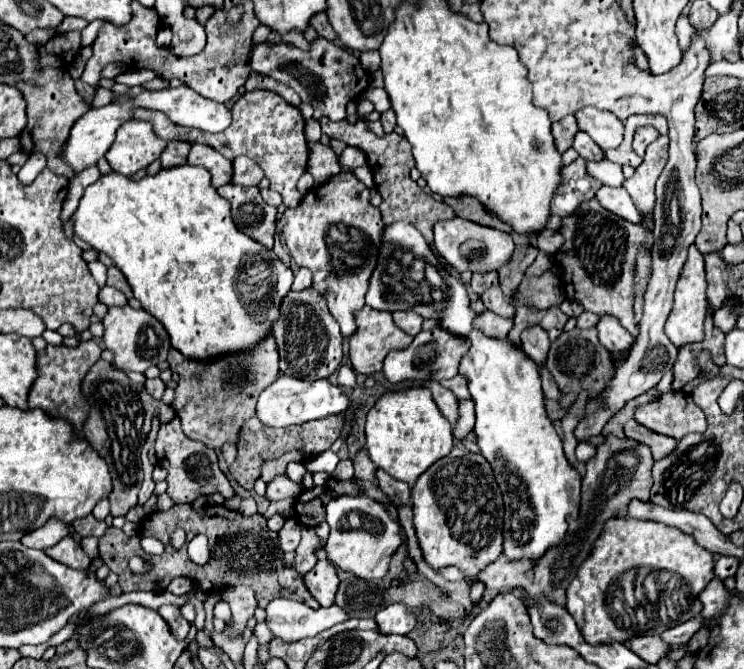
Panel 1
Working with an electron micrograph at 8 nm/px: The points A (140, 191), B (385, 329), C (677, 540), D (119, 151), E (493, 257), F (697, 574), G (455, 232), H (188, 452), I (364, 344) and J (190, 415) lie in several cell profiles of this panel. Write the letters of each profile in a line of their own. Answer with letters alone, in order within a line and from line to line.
A
B I
C F
D
E G
H
J

